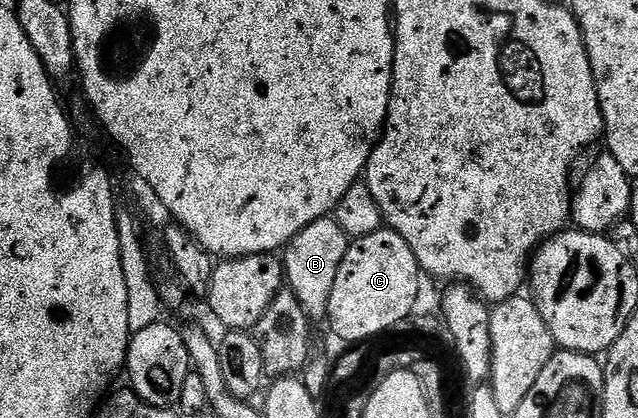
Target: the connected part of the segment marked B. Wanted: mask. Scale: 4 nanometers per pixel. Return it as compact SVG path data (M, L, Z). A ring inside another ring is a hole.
M329 216L314 220L314 224L306 224L306 228L302 228L302 232L298 232L298 236L294 236L294 240L282 251L287 289L292 291L302 312L313 324L327 319L330 292L334 292L334 280L338 277L338 268L342 268L349 241L349 236L335 217Z

